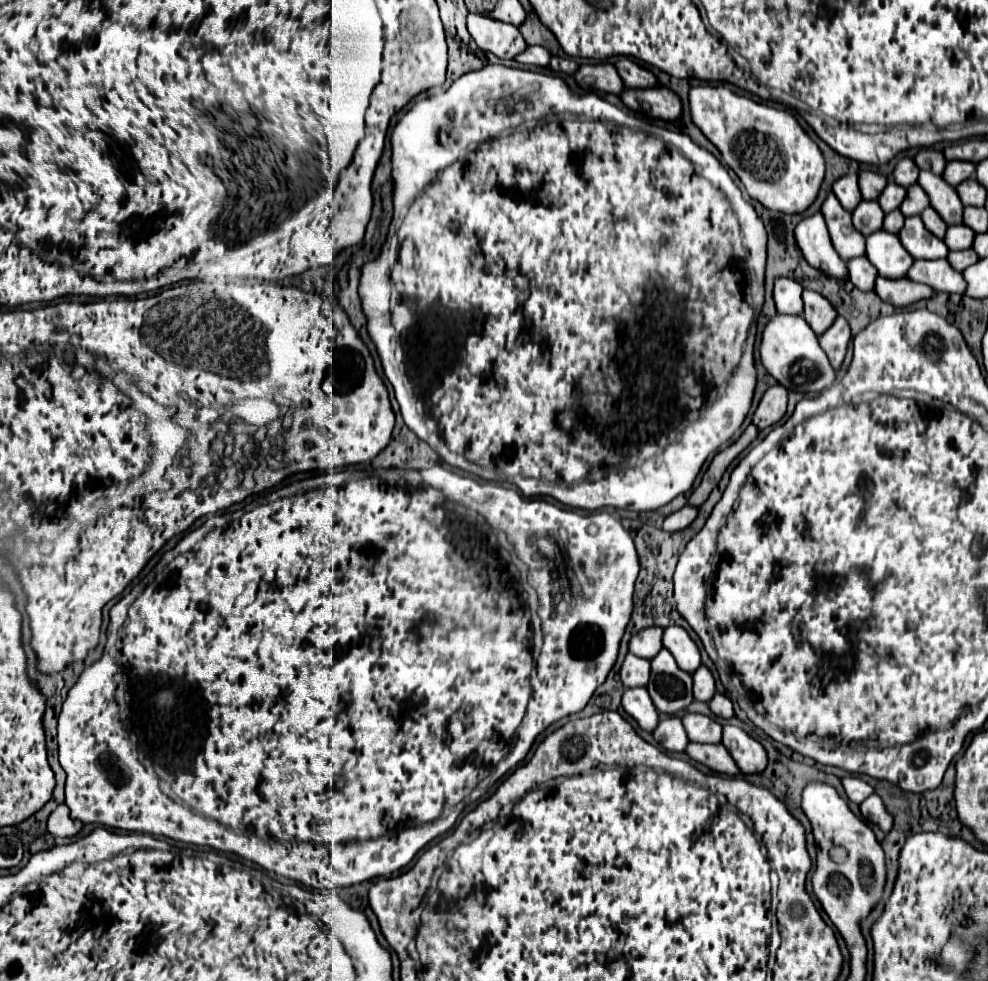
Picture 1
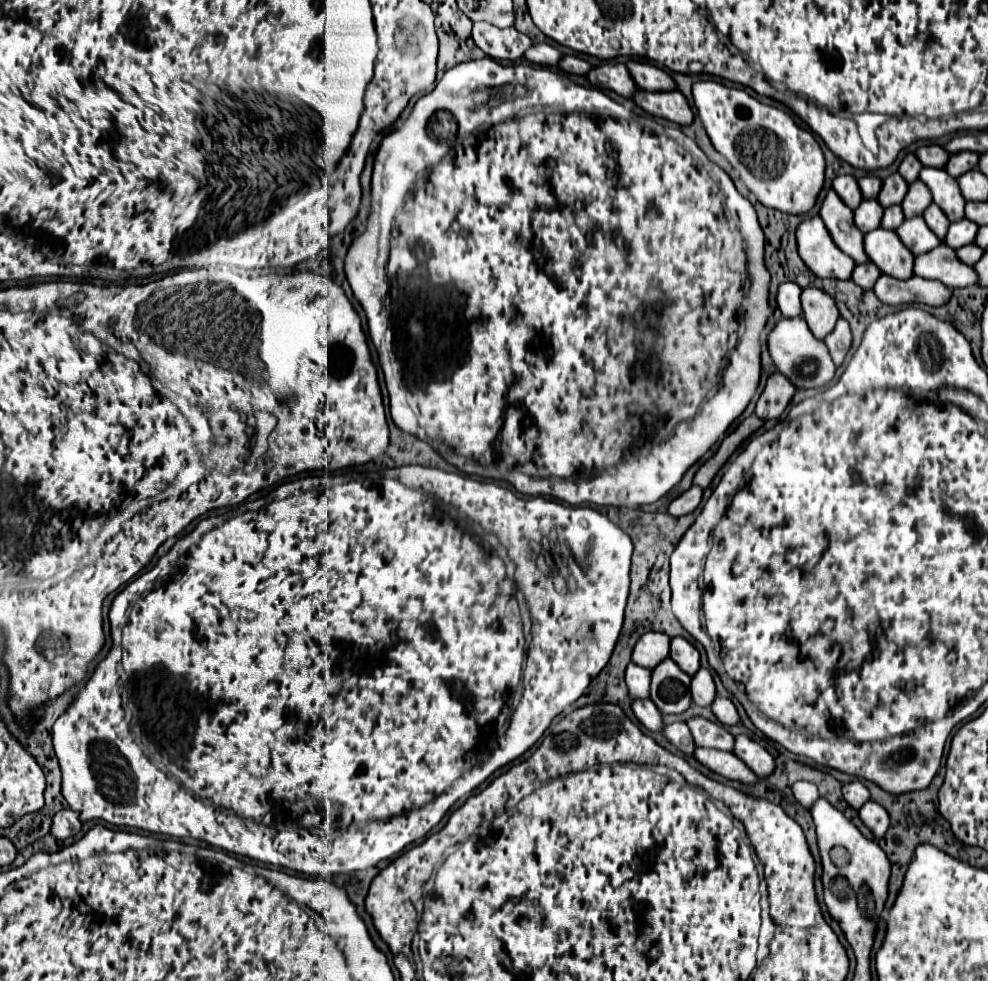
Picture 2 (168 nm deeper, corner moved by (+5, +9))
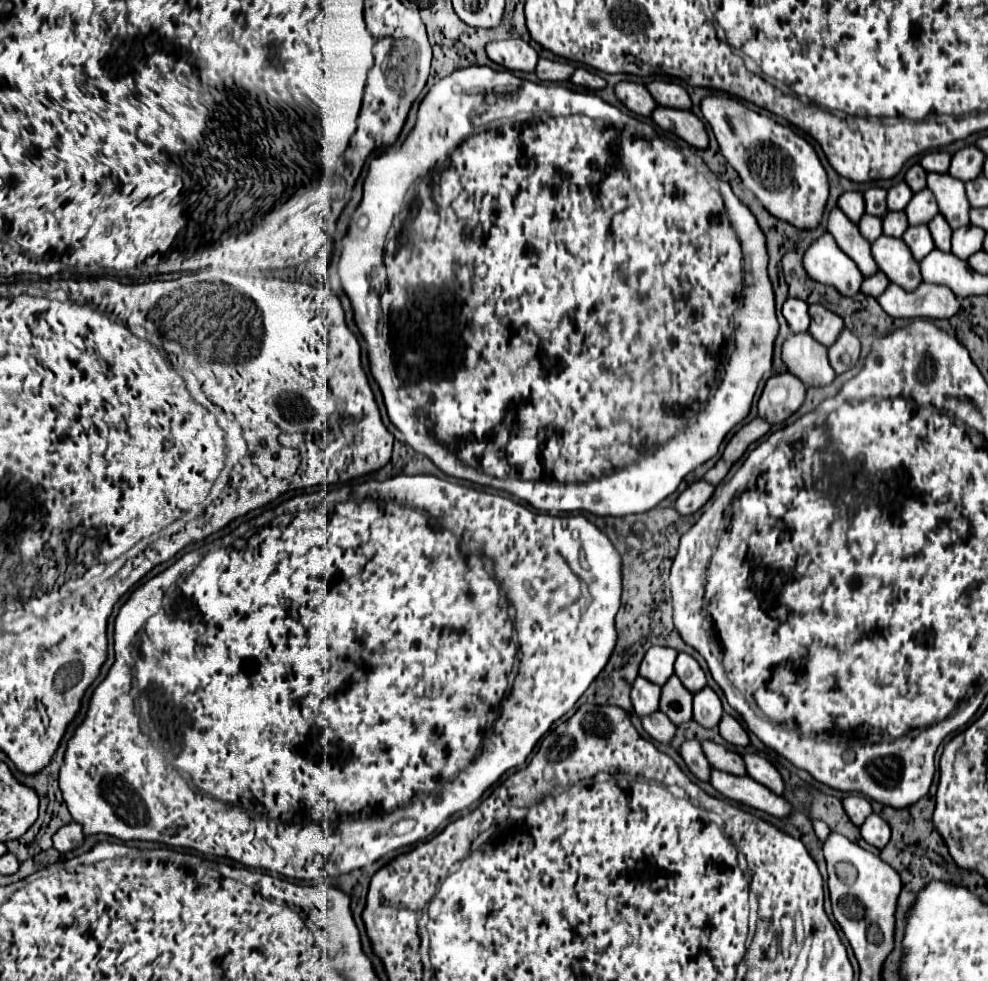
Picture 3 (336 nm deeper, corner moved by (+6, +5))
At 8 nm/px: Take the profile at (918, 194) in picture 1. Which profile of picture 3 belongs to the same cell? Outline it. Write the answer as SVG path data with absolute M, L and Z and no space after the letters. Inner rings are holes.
M923 189L921 193L915 193L913 199L909 201L909 205L905 207L905 213L909 217L909 225L929 223L939 213L933 193L929 189Z

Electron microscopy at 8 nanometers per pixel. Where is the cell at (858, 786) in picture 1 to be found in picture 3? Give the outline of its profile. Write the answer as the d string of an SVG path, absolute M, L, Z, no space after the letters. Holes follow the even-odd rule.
M847 795L843 799L843 807L855 825L861 825L865 817L871 813L871 803L861 795Z

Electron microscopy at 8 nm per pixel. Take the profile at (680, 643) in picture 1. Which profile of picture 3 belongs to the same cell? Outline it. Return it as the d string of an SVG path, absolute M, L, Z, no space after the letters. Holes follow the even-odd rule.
M679 653L677 661L675 661L675 675L681 679L681 683L691 691L699 691L705 685L705 673L699 667L699 663L687 655L687 653Z

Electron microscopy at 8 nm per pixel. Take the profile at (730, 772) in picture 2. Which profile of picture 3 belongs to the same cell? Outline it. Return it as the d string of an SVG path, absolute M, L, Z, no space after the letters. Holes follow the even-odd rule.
M711 769L711 779L709 781L725 797L729 797L733 801L739 801L743 805L755 807L759 811L765 811L769 815L785 817L791 811L791 805L783 797L771 793L767 787L753 781L749 775L737 777L737 775L719 771L719 769Z

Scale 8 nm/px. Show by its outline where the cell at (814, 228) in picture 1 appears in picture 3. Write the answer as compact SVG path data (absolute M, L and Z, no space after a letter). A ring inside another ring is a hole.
M823 233L809 245L803 255L803 265L813 281L833 285L839 293L849 297L859 293L863 275L857 265L853 265L853 261L849 261L849 257L837 249L837 243L829 233Z

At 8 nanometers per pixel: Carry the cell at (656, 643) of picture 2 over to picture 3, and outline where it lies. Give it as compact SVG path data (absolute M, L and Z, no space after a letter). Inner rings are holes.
M651 647L639 667L639 675L663 685L671 675L673 675L673 663L675 663L677 651L669 649L669 647Z

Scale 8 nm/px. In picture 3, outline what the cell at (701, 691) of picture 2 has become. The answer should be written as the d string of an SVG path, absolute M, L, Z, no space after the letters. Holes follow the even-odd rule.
M709 685L693 693L693 719L697 723L701 723L703 727L717 727L721 715L723 715L721 701Z

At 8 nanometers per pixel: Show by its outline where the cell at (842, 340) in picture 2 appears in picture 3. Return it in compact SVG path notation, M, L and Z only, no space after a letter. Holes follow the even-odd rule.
M843 329L839 339L829 347L829 363L835 369L835 373L839 375L851 369L859 359L859 351L861 351L859 339L849 329Z

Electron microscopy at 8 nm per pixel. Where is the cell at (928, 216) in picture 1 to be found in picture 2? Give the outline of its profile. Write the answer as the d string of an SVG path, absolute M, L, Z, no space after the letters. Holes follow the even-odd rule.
M932 203L932 205L926 209L926 213L924 213L922 217L926 219L928 227L938 235L938 239L944 241L944 237L946 237L946 233L948 233L948 225L950 225L950 221L948 221L948 217L942 213L942 209L940 209L938 205Z

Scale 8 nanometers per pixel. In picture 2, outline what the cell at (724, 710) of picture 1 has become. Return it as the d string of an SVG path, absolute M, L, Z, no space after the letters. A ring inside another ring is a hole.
M716 697L714 703L712 703L712 713L718 717L718 721L722 725L732 727L732 725L740 723L740 715L738 715L738 711L736 711L736 707L734 707L734 703L730 699Z

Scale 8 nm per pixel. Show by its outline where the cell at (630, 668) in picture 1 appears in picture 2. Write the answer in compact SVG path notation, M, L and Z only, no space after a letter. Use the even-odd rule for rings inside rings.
M628 665L626 669L626 683L630 689L632 699L644 699L650 697L650 669L642 669L640 665Z

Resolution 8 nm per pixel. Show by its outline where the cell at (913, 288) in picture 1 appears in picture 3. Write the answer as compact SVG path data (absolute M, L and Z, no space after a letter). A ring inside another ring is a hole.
M889 283L885 293L877 297L877 303L891 317L931 317L949 319L959 311L959 299L943 285L921 283L915 291L905 291L895 283Z

